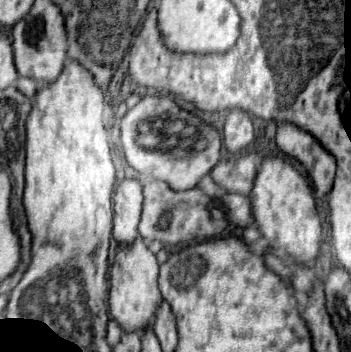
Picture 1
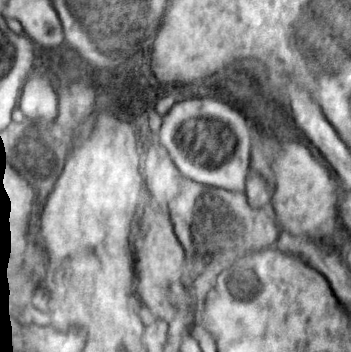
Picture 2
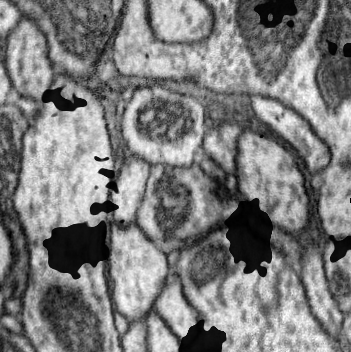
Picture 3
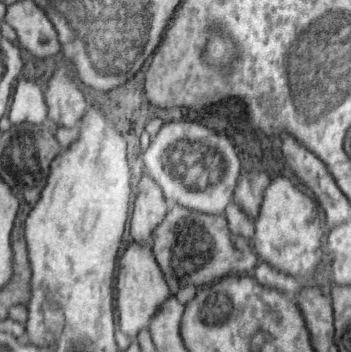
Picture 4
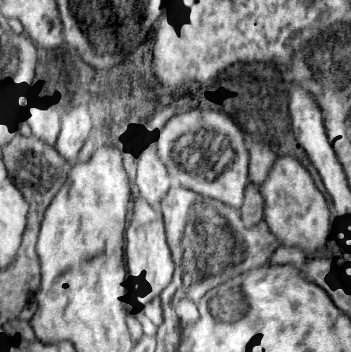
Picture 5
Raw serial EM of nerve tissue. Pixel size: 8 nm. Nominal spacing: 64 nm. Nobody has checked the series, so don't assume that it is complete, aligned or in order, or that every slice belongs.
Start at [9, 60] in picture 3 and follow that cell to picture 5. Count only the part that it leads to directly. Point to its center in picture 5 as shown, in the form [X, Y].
[75, 127]

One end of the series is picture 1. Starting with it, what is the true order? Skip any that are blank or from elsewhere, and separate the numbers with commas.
1, 3, 4, 2, 5

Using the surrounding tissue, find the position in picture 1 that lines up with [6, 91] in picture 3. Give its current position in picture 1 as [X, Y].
[15, 79]

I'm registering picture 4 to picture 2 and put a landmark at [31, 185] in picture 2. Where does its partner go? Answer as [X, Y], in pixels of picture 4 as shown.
[13, 194]

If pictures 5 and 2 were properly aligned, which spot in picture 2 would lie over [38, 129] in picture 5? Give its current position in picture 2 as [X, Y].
[33, 115]

